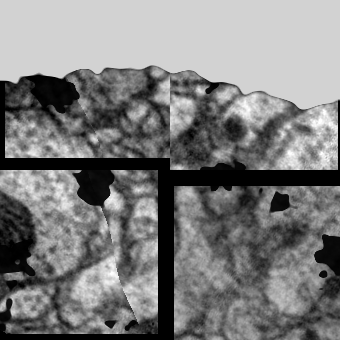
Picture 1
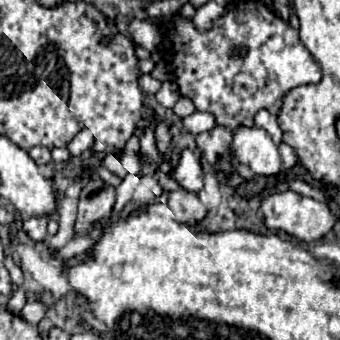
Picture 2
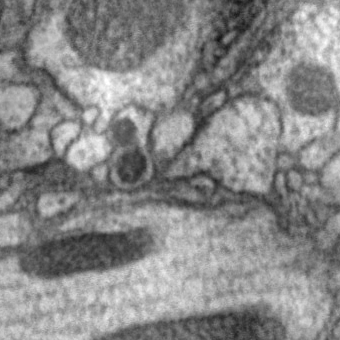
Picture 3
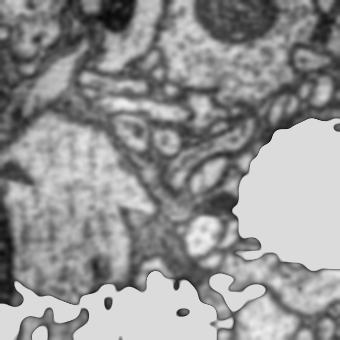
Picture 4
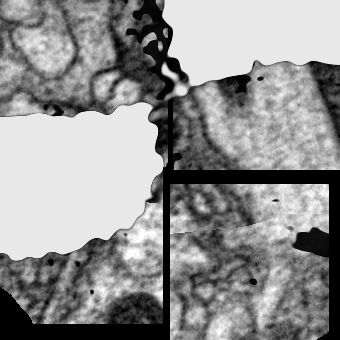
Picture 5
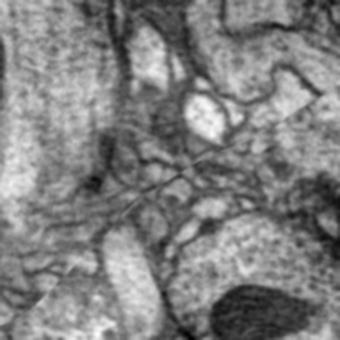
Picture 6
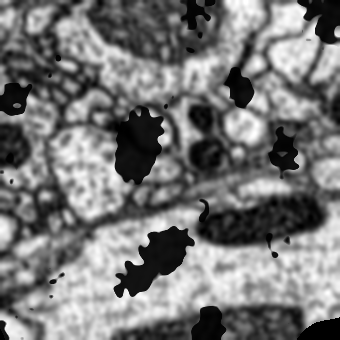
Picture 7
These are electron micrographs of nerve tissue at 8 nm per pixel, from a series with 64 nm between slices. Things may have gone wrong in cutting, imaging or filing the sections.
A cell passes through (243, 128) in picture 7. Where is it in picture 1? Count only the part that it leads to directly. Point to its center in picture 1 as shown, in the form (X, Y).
(173, 116)

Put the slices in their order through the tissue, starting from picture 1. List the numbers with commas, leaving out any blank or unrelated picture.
1, 6, 2, 4, 5, 3, 7

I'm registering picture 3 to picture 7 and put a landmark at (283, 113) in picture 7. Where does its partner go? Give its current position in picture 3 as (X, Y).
(43, 155)

